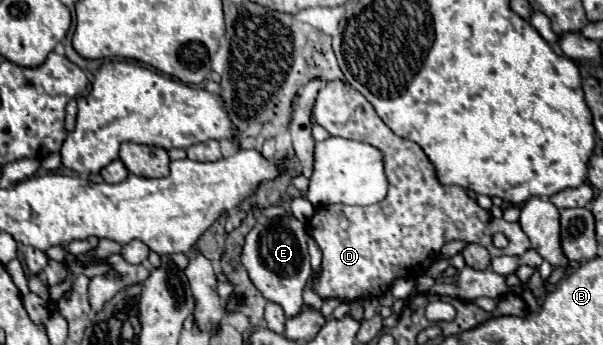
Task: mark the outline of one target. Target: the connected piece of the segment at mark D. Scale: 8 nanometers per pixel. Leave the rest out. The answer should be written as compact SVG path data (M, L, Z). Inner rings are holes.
M340 80L324 84L312 110L312 124L324 126L332 136L360 140L380 148L390 182L388 196L378 204L330 204L318 208L310 220L312 238L322 250L322 274L312 282L312 290L322 300L338 298L342 302L352 302L382 296L392 280L422 276L430 268L430 264L424 262L432 262L440 248L450 240L480 244L492 256L516 256L530 248L528 236L520 232L518 222L506 222L502 218L492 218L490 222L490 214L462 188L440 184L436 168L424 150L416 142L396 136L376 114L372 104L352 86ZM496 232L502 232L508 238L506 248L494 248L492 234Z

